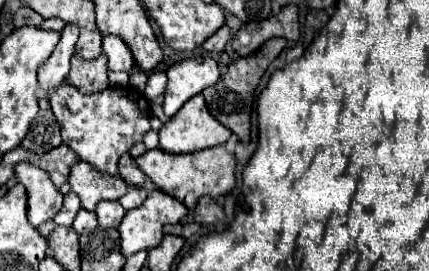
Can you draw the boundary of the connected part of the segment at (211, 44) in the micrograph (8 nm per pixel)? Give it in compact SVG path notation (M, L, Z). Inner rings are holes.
M222 26L218 32L214 32L214 34L202 44L202 48L204 48L206 52L222 52L228 40L230 40L230 28L228 28L228 26Z

